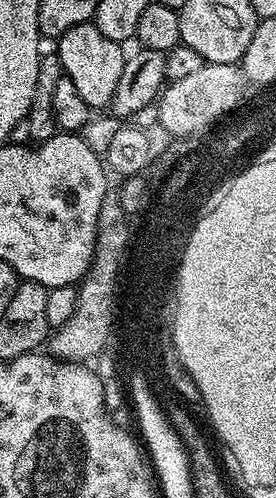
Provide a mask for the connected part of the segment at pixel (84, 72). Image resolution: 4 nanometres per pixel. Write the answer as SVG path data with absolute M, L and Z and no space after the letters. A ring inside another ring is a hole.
M95 23L79 24L66 30L58 37L55 55L60 57L60 65L64 67L64 75L74 82L78 94L82 94L82 102L88 104L89 109L107 109L118 90L118 82L122 78L122 70L126 66L121 41L106 38L102 30L98 30Z

